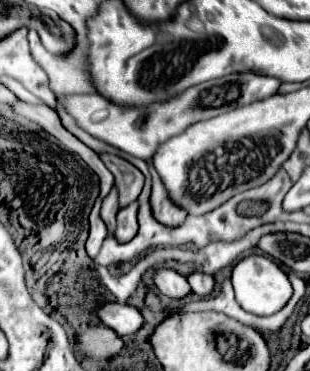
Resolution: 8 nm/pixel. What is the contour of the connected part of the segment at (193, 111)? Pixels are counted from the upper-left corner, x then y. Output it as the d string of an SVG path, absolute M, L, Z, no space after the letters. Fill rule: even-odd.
M243 72L243 74L229 74L225 78L209 80L203 84L197 84L189 90L185 90L181 96L165 102L165 104L151 104L147 108L121 108L103 96L97 94L71 94L71 96L59 96L57 102L65 108L67 114L71 114L79 128L89 132L93 138L99 138L135 158L149 160L157 146L169 140L171 136L181 134L187 126L219 116L227 110L233 110L237 106L245 106L257 100L265 100L273 94L277 94L281 86L281 80Z

